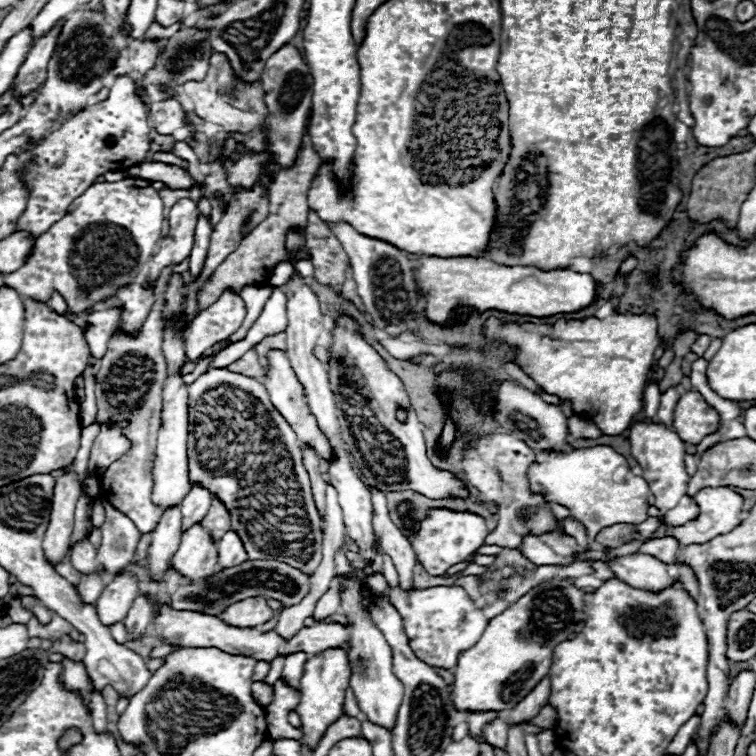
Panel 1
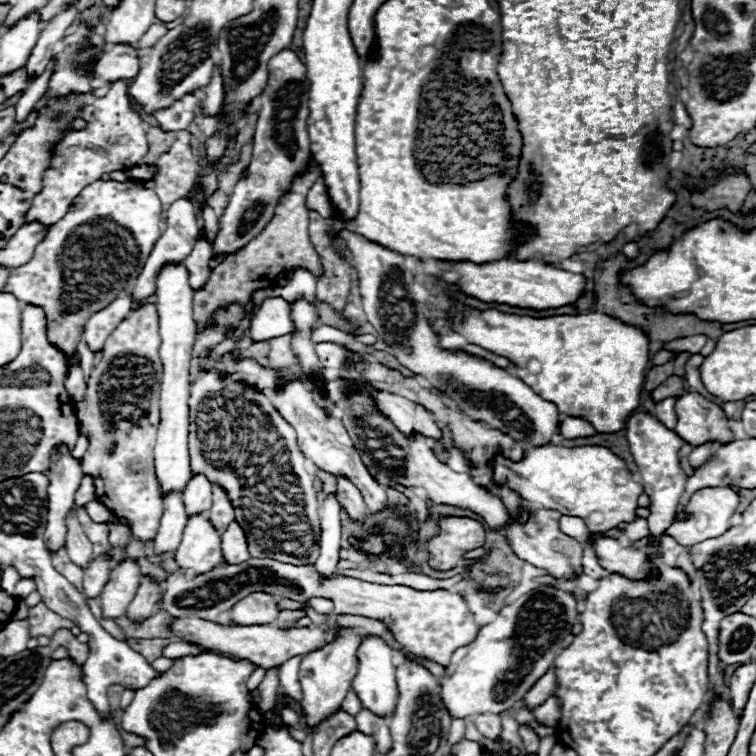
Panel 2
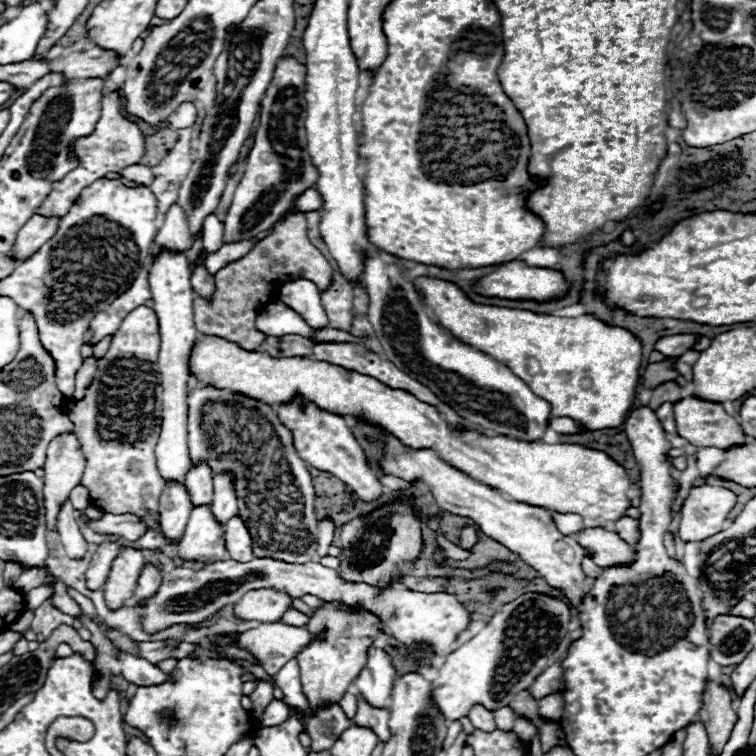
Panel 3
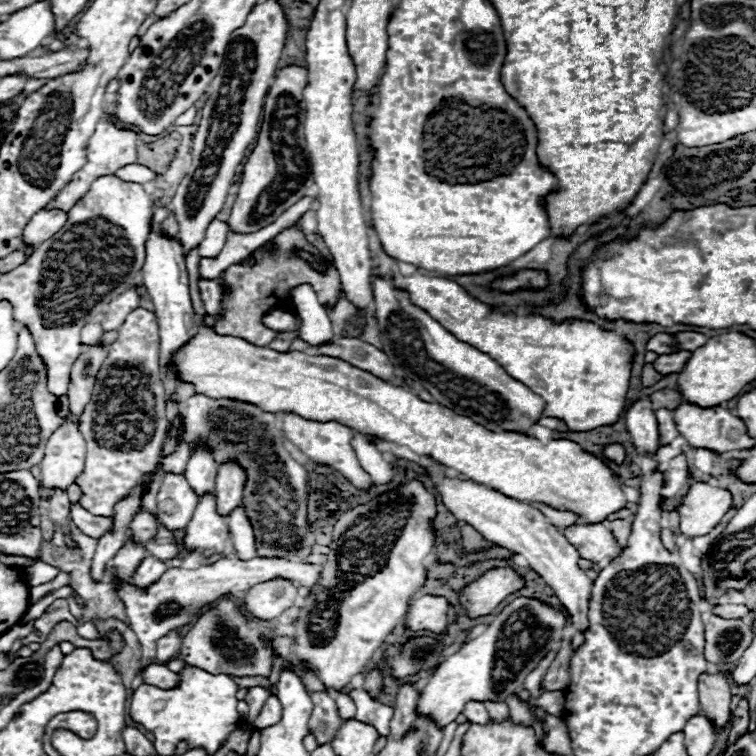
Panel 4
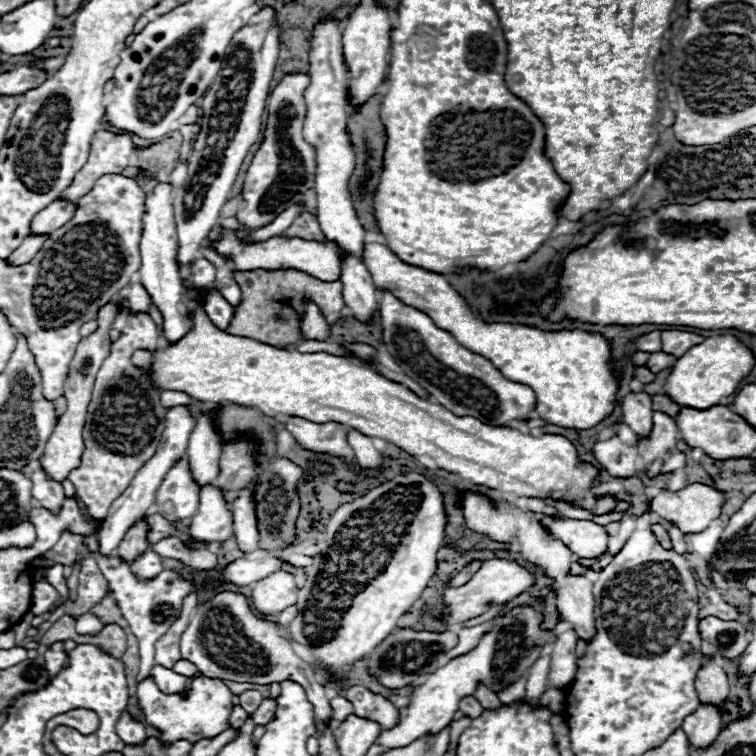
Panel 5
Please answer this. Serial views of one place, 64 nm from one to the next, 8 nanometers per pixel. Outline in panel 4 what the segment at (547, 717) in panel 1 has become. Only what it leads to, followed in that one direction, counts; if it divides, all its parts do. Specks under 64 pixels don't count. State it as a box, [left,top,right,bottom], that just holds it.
[538,690,564,716]

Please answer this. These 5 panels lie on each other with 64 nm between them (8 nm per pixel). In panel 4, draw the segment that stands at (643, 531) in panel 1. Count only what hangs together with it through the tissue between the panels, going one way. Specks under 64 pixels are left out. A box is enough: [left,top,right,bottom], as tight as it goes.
[606,520,630,546]

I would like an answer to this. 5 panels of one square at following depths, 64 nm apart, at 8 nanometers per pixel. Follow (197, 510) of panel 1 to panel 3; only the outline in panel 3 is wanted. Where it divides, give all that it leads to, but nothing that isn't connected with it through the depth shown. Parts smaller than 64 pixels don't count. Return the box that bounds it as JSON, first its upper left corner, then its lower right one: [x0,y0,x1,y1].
[184,462,214,506]

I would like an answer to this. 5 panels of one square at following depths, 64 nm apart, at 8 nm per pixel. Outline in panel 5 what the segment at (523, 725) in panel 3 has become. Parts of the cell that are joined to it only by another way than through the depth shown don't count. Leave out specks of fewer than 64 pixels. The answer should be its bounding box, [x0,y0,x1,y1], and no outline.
[498,678,526,704]

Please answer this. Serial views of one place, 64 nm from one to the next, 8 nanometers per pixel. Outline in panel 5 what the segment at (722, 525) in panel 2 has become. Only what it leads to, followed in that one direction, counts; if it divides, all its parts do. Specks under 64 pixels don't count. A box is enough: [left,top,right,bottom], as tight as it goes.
[648,484,724,534]

